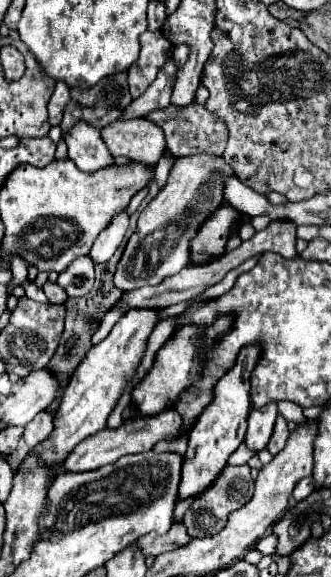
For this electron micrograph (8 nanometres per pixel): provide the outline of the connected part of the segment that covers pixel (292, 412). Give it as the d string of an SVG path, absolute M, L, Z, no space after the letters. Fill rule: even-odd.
M279 401L279 413L293 423L305 423L305 415L303 415L303 407L293 403L293 401Z

